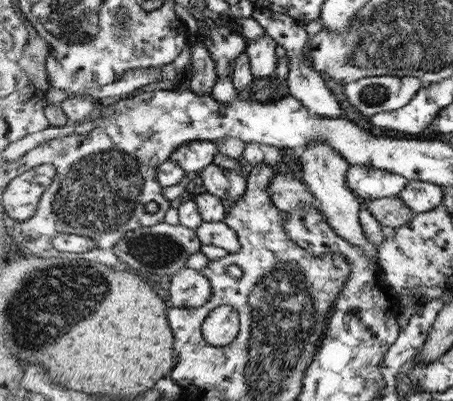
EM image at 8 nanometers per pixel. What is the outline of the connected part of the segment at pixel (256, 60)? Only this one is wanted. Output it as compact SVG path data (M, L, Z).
M267 34L262 38L247 42L246 52L250 59L253 77L260 78L274 75L279 58L275 52L277 46L277 41Z

